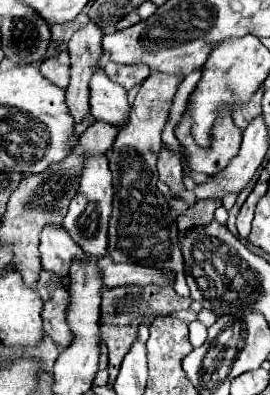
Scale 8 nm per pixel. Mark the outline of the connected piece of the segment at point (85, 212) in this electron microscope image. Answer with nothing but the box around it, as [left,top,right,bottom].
[63,156,113,258]

